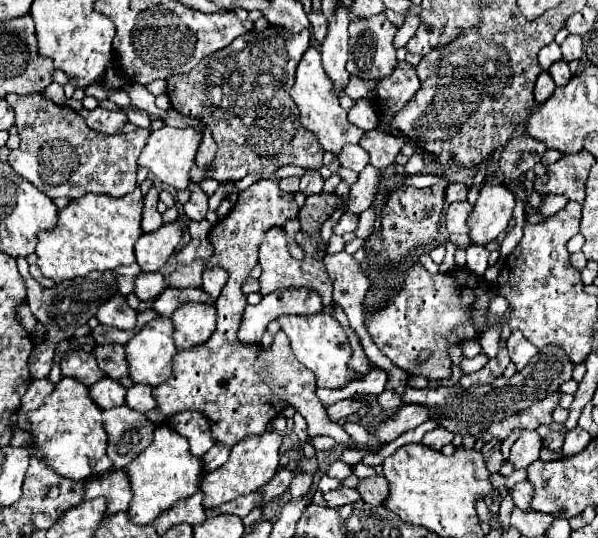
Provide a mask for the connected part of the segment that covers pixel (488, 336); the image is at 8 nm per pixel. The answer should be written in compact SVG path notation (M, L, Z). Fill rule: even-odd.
M495 323L491 327L487 327L487 331L483 331L483 335L479 335L479 343L481 343L481 351L489 357L495 357L499 351L499 335L501 335L501 327L495 327Z

